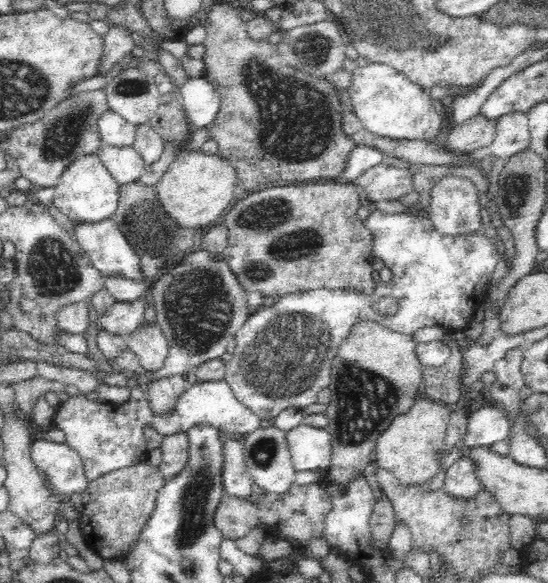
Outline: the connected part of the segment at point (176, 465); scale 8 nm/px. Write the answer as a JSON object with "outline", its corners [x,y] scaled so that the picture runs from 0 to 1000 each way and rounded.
{"outline":[[[338,741],[301,748],[292,768],[297,791],[288,804],[303,822],[308,822],[338,801],[343,787],[343,748]]]}

